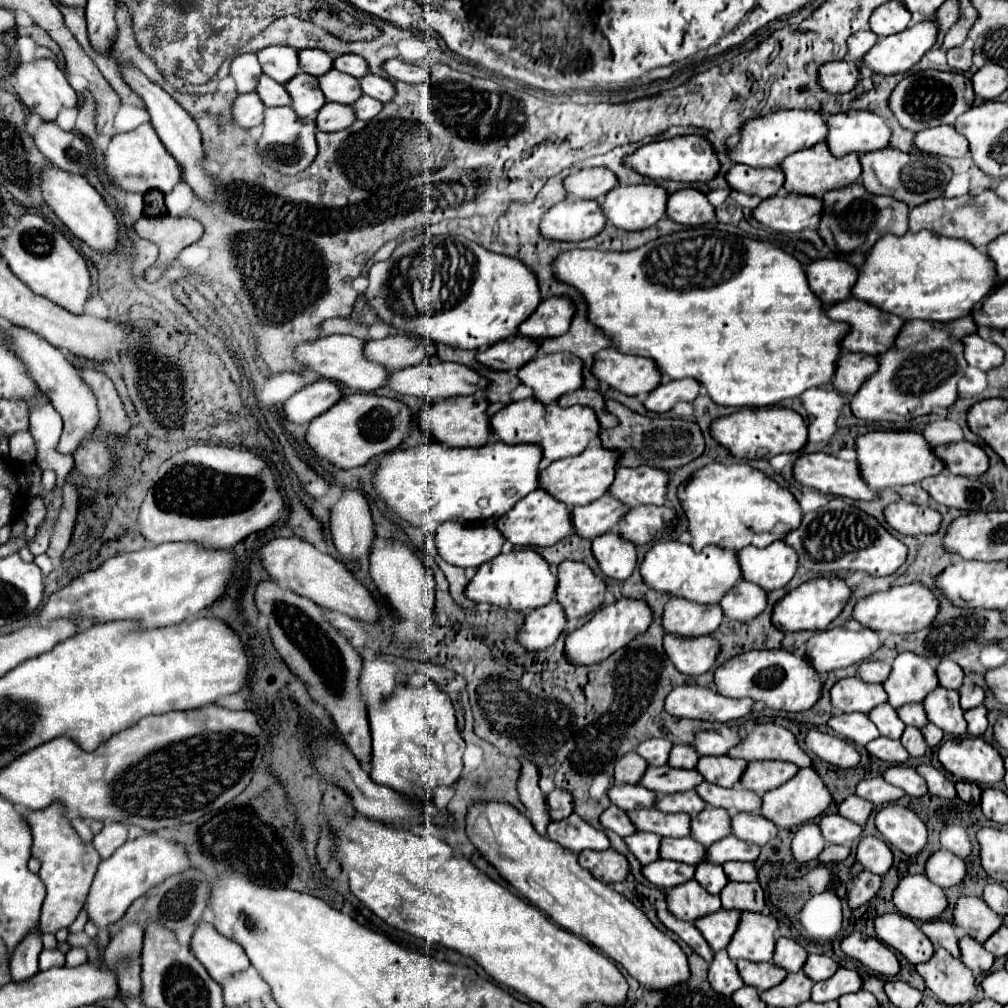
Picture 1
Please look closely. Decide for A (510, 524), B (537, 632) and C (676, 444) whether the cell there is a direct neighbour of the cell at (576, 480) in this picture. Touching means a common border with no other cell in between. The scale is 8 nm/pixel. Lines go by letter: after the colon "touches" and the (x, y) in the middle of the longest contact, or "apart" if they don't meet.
A: touches (553, 498)
B: apart
C: touches (610, 450)

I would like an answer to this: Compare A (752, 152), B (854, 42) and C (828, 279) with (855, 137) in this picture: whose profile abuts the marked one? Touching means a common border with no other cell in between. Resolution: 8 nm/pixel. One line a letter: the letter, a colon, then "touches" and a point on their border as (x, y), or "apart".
A: touches (825, 128)
B: apart
C: apart

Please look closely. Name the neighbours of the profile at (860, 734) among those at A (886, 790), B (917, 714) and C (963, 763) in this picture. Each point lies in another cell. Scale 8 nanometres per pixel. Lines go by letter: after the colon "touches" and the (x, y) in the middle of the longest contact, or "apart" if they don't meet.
A: apart
B: apart
C: apart

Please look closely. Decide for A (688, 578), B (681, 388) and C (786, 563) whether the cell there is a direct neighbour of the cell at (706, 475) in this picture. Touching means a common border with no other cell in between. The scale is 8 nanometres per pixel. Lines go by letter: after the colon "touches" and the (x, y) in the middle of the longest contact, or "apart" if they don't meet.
A: touches (708, 546)
B: apart
C: touches (760, 547)

